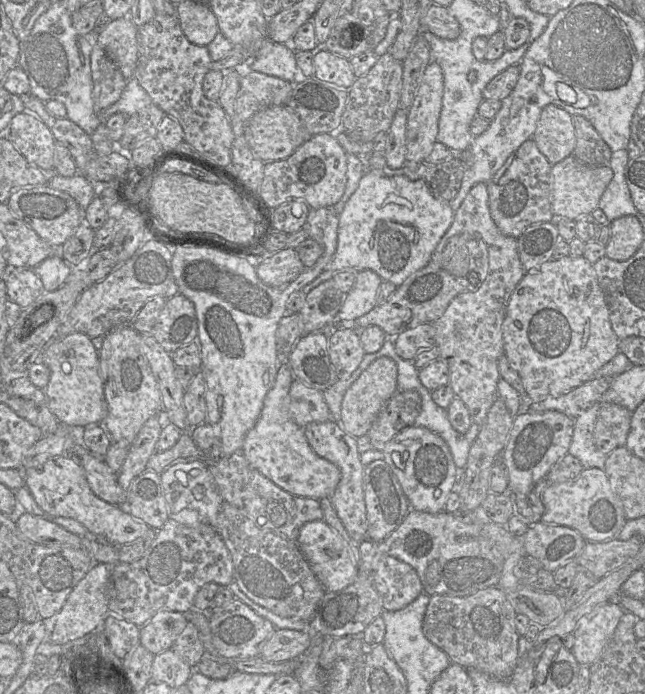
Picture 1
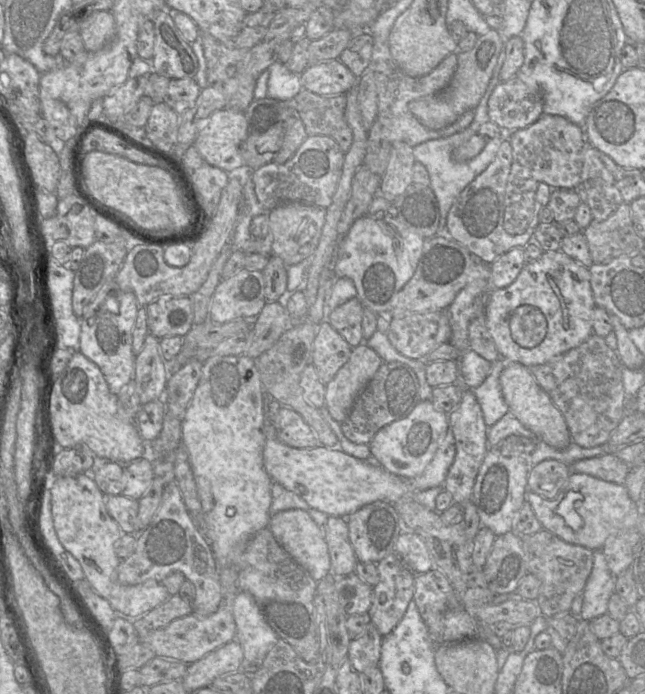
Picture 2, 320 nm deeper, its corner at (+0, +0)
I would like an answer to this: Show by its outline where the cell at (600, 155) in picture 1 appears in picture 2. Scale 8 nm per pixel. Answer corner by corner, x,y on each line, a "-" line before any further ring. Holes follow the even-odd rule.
586,141
579,191
595,221
606,220
623,203
615,177
602,162
601,153

